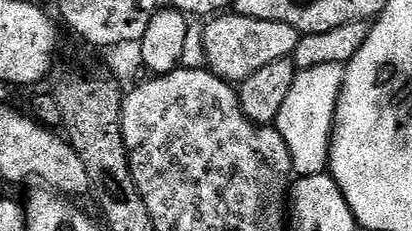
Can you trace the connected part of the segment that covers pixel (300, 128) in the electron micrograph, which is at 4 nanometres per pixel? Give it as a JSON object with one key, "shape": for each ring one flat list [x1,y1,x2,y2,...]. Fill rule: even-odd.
{"shape":[[332,62,319,68,298,70,295,84,283,104,275,123,277,131,287,140,293,169,298,175,326,173,329,147,333,141,333,121,337,115,337,101,345,83,345,66]]}

